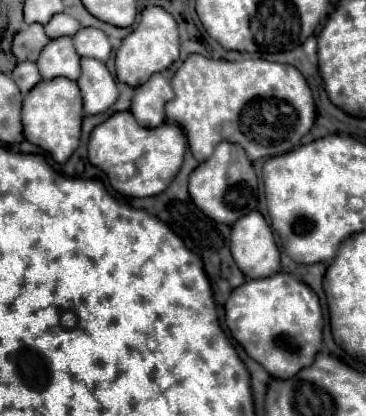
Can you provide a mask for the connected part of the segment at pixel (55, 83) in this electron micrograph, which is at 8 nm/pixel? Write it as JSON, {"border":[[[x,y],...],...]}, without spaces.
{"border":[[[53,78],[39,82],[25,98],[23,98],[23,134],[25,138],[51,154],[51,158],[59,164],[67,162],[69,156],[79,146],[81,138],[81,120],[83,120],[83,104],[77,82],[69,78]]]}

